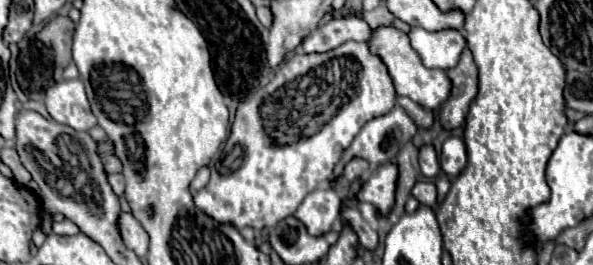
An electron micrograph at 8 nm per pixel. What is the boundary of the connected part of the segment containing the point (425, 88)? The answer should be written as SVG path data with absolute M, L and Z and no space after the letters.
M378 26L372 30L372 36L368 40L370 52L376 54L388 68L388 74L394 82L396 94L398 96L408 96L412 98L416 104L428 108L428 110L436 110L440 104L444 104L444 100L448 98L450 92L450 80L446 76L444 70L430 70L422 64L420 56L416 54L416 50L410 46L408 34L394 28L394 26Z

